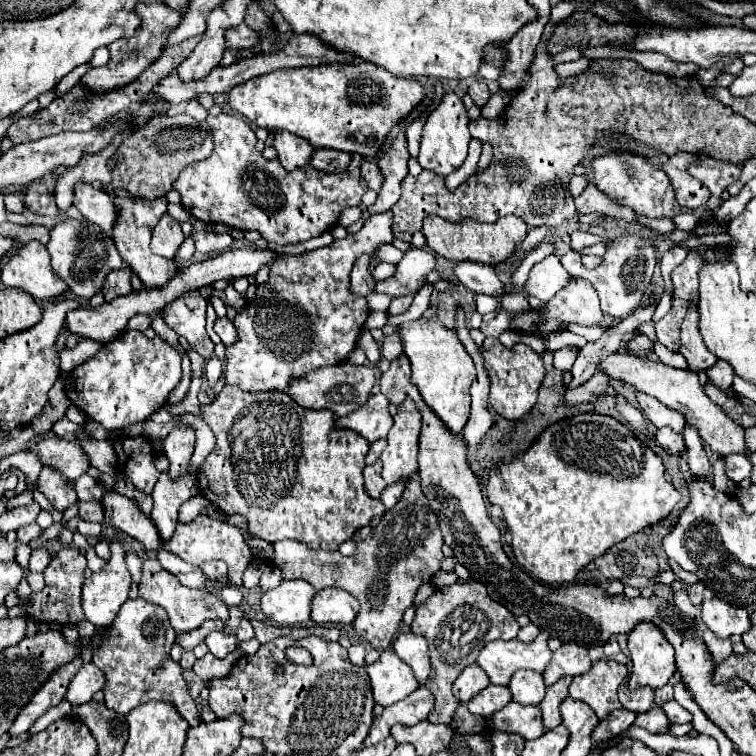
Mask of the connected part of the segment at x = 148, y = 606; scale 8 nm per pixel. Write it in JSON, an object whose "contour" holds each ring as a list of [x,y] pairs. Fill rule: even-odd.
{"contour":[[[142,597],[128,599],[114,619],[114,625],[110,625],[106,637],[108,639],[102,641],[100,651],[92,653],[92,663],[106,675],[104,703],[108,709],[128,713],[148,701],[170,701],[190,723],[190,727],[200,723],[196,703],[190,697],[188,683],[182,675],[182,667],[170,659],[176,633],[168,621],[166,609],[144,601]]]}

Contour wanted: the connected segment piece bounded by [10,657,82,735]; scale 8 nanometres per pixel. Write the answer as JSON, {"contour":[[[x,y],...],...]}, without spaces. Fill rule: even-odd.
{"contour":[[[78,657],[78,661],[72,661],[70,665],[64,665],[62,669],[58,669],[58,673],[54,673],[54,677],[50,677],[50,681],[46,681],[46,685],[42,685],[42,689],[38,689],[38,693],[30,699],[30,705],[26,705],[22,709],[22,713],[16,717],[16,721],[10,729],[10,735],[28,731],[38,717],[42,717],[50,707],[58,705],[64,699],[68,685],[80,667],[82,667],[82,657]]]}

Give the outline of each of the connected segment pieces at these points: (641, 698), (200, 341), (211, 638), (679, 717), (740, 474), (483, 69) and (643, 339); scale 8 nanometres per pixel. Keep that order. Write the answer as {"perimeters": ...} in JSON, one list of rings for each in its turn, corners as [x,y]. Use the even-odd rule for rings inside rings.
{"perimeters":[[[[626,683],[618,687],[618,699],[624,709],[634,713],[644,713],[654,705],[654,691],[650,687],[642,687],[636,691],[630,691]]],[[[192,291],[172,301],[164,309],[164,319],[178,335],[188,339],[198,355],[208,361],[214,353],[214,343],[206,333],[206,305],[208,301],[198,291]]],[[[214,631],[214,633],[210,633],[206,637],[206,645],[208,645],[208,649],[210,649],[212,655],[216,655],[218,659],[226,659],[228,653],[232,653],[236,649],[236,639],[228,637],[224,633]]],[[[674,699],[662,703],[662,711],[666,713],[666,717],[672,723],[688,723],[688,721],[692,721],[692,715],[678,701],[674,701]]],[[[724,455],[724,457],[720,457],[720,459],[722,459],[724,465],[726,465],[726,477],[728,477],[728,479],[732,479],[732,481],[738,483],[738,481],[750,477],[752,465],[750,465],[750,461],[748,461],[744,455]]],[[[483,63],[476,73],[476,76],[486,80],[497,81],[502,73],[502,67],[497,67],[492,63]]],[[[644,333],[634,335],[634,339],[630,339],[626,343],[626,351],[632,355],[644,355],[644,353],[650,353],[652,349],[654,349],[654,341],[650,337],[646,337]]]]}

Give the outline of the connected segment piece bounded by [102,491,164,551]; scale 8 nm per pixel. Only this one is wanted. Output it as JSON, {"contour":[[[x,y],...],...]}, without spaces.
{"contour":[[[110,491],[106,493],[106,497],[102,497],[102,503],[106,505],[106,521],[128,533],[130,537],[138,539],[146,547],[146,551],[160,551],[164,547],[154,521],[144,515],[132,499]]]}

